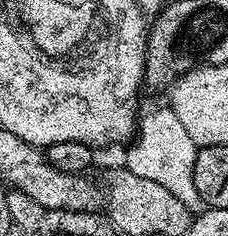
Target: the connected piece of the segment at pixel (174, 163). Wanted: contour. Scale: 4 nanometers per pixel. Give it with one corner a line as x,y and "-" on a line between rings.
163,106
145,115
144,118
142,115
137,124
134,140
127,147
129,148
123,164
131,173
158,184
164,183
187,208
193,210
202,203
193,182
193,168
199,149
196,137
189,134
176,112
169,106

